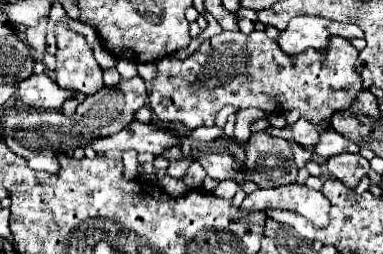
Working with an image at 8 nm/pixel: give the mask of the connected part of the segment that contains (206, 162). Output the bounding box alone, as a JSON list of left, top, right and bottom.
[198,151,238,179]

